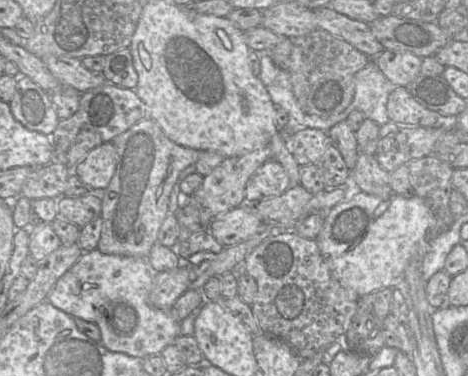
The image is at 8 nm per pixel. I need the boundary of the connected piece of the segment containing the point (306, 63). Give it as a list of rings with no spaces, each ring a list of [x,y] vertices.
[[[316,29],[291,38],[293,48],[288,59],[294,96],[303,112],[329,117],[344,111],[354,97],[354,75],[371,60],[350,43],[329,32]]]

